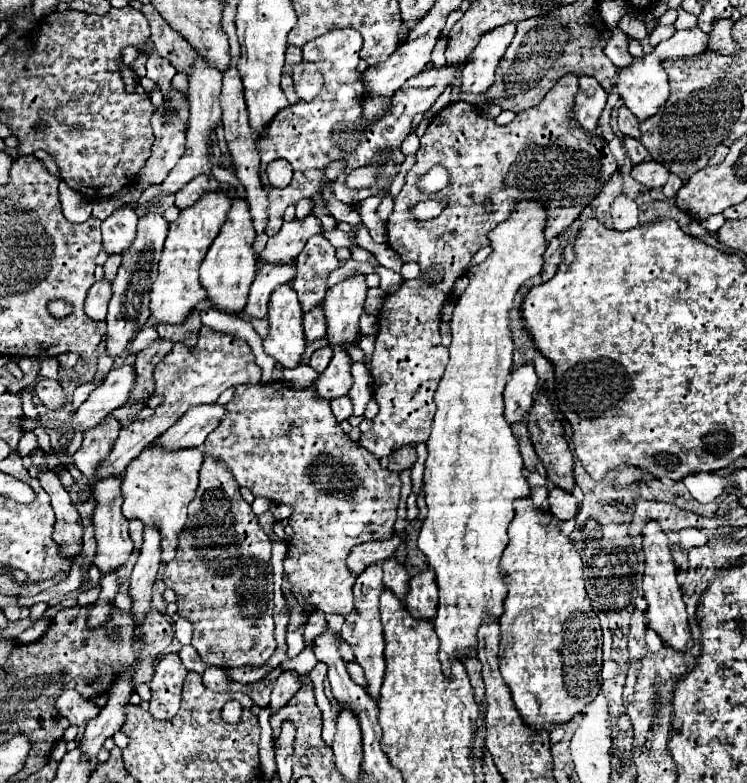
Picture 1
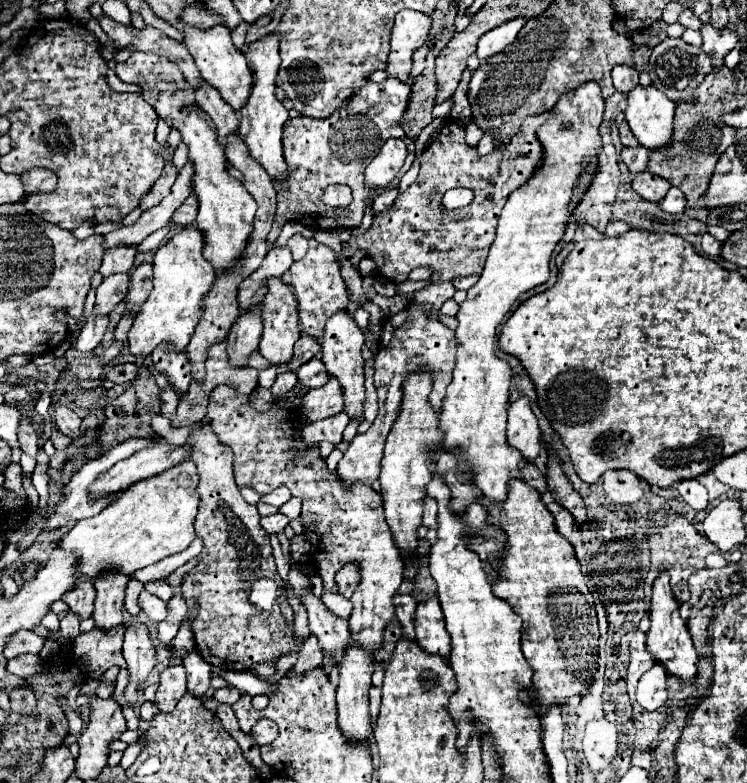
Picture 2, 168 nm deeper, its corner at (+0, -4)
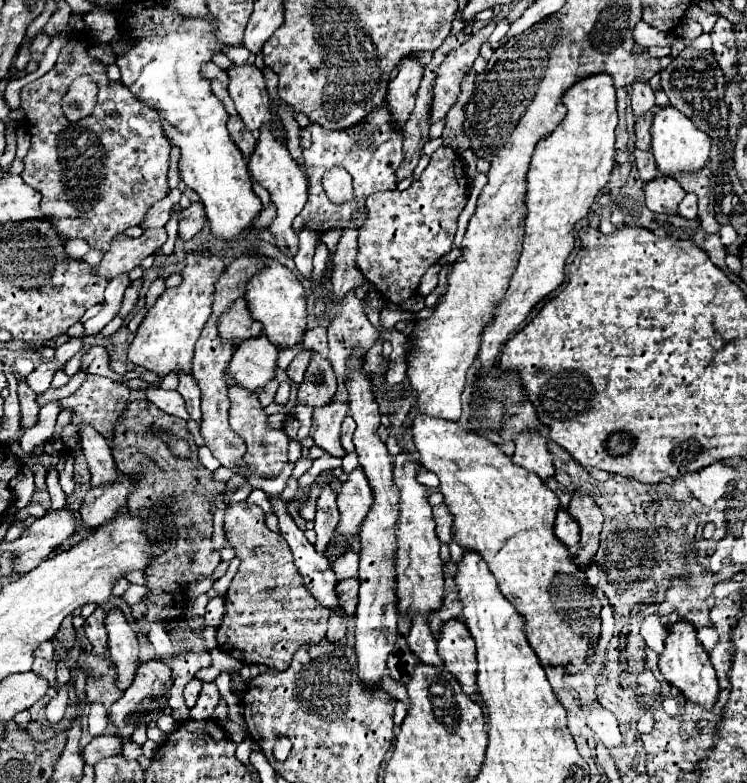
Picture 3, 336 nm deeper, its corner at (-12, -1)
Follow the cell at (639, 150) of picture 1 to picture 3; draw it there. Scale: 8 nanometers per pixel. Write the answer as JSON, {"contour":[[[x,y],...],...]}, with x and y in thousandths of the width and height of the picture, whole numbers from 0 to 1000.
{"contour":[[[851,190],[849,198],[851,198],[851,211],[854,211],[854,218],[857,218],[857,226],[859,226],[862,234],[867,234],[867,231],[873,231],[873,229],[878,229],[884,223],[884,218],[878,213],[878,206],[876,206],[870,193]]]}

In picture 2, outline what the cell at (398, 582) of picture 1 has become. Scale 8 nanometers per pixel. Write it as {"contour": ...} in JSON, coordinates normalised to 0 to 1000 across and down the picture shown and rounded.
{"contour":[[[527,759],[527,774],[530,774],[530,789],[538,797],[541,812],[554,815],[554,779],[557,779],[557,766],[549,759]]]}

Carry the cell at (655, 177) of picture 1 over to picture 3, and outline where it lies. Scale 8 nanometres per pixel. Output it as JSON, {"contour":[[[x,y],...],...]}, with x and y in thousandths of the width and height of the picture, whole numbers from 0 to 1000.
{"contour":[[[878,226],[876,231],[865,234],[865,264],[876,272],[905,275],[913,252],[918,249],[910,234],[900,226]]]}

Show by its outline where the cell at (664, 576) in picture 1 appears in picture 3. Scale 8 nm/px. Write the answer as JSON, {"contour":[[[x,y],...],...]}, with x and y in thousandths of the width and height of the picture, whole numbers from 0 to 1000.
{"contour":[[[908,793],[897,801],[892,826],[889,826],[889,834],[881,842],[881,849],[884,849],[884,857],[889,862],[889,870],[897,872],[900,877],[905,877],[918,894],[933,898],[946,907],[954,904],[961,885],[964,885],[964,877],[961,877],[961,870],[959,870],[959,857],[950,847],[950,839],[942,834],[940,824],[934,821],[932,803],[926,798]]]}

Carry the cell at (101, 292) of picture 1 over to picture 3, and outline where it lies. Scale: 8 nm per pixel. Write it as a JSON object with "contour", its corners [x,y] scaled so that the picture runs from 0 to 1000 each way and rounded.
{"contour":[[[123,441],[118,446],[118,451],[110,453],[110,458],[107,458],[107,474],[123,476],[123,479],[139,479],[139,481],[153,484],[158,489],[171,489],[171,484],[166,484],[163,479],[158,479],[158,476],[153,476],[147,471],[145,448],[142,448],[142,443],[134,443],[134,441]]]}

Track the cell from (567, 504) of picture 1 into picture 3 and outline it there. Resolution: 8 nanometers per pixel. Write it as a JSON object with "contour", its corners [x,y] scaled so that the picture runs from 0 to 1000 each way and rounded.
{"contour":[[[750,650],[742,665],[742,683],[758,696],[758,699],[771,699],[776,691],[776,678],[774,678],[774,668],[755,653]]]}

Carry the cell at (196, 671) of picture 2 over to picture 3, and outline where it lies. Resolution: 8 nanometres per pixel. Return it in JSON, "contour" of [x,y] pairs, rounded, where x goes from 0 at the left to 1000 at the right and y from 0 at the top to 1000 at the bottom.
{"contour":[[[273,872],[270,885],[268,885],[260,905],[254,905],[254,916],[262,918],[262,921],[281,918],[281,913],[286,908],[286,903],[292,900],[292,895],[295,895],[295,885],[292,885],[289,875],[286,872]]]}

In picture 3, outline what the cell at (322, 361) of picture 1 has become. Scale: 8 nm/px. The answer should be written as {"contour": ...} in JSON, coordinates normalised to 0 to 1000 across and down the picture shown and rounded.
{"contour":[[[420,451],[407,476],[407,487],[396,502],[399,515],[407,515],[412,520],[428,520],[444,512],[447,502],[450,502],[450,479],[444,474],[444,466],[431,453]]]}

